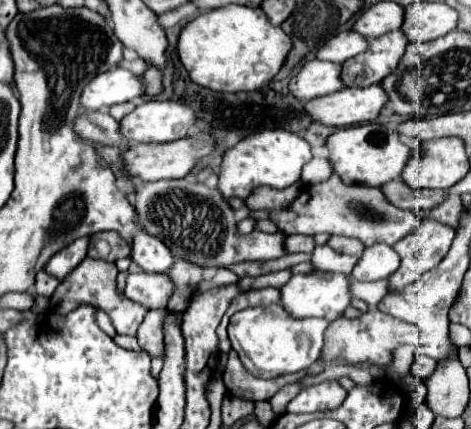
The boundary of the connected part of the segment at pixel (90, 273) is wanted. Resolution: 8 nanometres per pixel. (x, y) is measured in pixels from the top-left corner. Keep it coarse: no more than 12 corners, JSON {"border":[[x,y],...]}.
{"border":[[84,259],[50,297],[66,315],[100,307],[136,335],[146,307],[116,293],[114,263]]}

